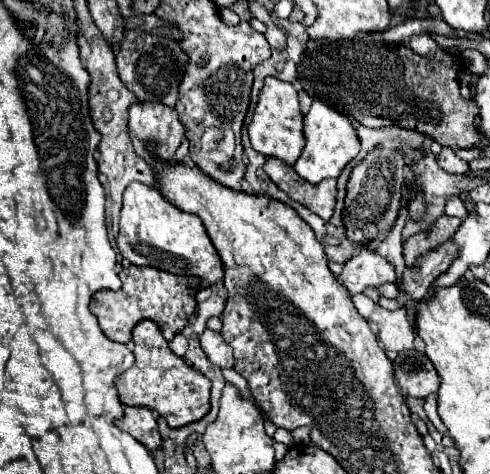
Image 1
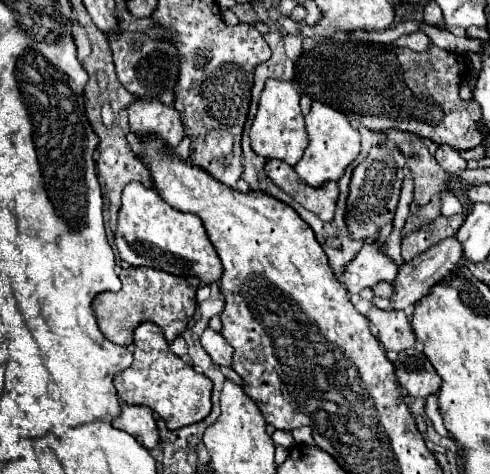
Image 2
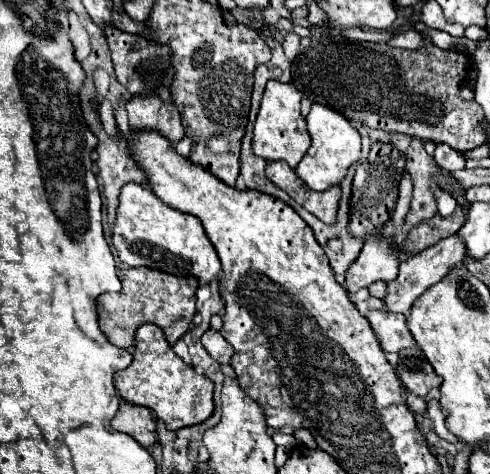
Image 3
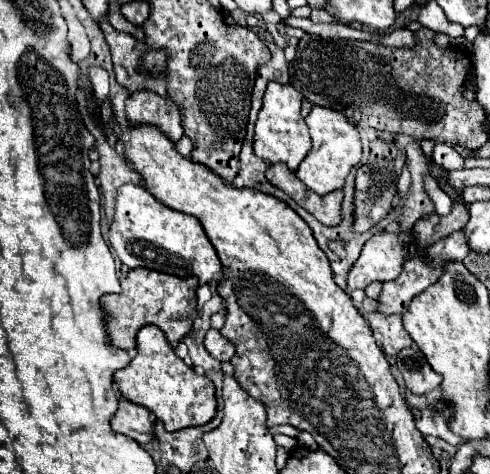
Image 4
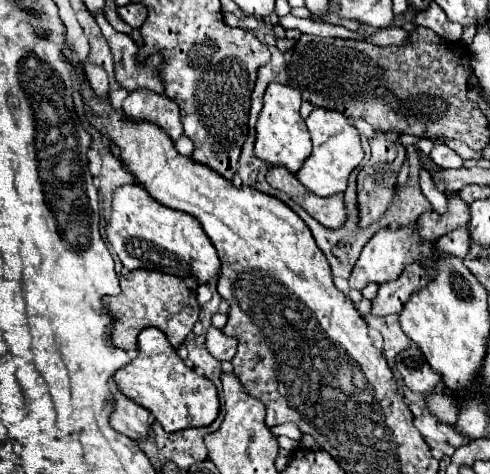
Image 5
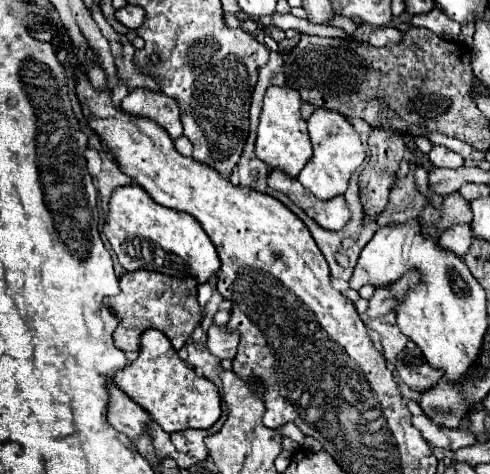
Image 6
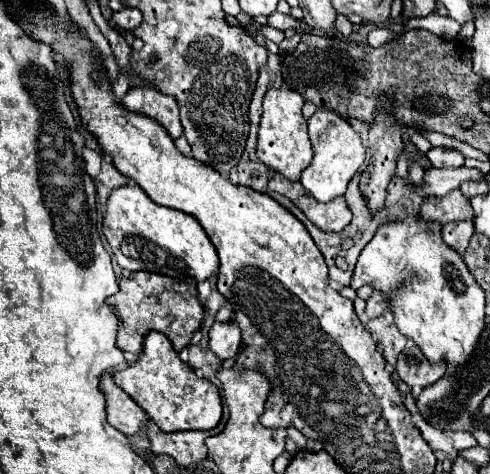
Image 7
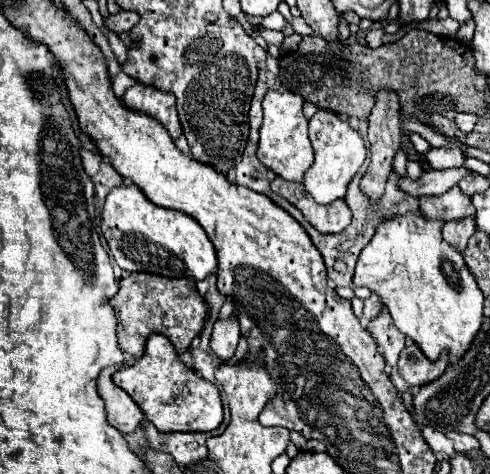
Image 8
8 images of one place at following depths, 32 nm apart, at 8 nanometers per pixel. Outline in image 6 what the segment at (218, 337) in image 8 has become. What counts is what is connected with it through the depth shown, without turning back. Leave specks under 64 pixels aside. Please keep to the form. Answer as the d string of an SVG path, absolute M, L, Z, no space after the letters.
M212 324L210 330L208 330L206 346L216 358L232 360L236 356L236 348L238 348L238 334L228 332L226 328L220 328L220 326Z

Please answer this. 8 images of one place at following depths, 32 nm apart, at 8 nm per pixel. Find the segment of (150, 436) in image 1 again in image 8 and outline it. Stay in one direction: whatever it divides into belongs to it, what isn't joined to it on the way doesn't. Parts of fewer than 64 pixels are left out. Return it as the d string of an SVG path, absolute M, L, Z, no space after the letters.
M108 366L98 376L98 392L106 402L108 422L120 430L122 434L132 434L144 420L144 414L140 412L140 406L112 382L112 374L118 370L118 366Z

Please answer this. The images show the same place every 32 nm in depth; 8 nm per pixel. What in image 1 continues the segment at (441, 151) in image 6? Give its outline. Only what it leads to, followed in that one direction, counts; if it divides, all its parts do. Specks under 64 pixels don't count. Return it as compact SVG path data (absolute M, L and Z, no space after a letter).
M444 148L436 158L438 158L440 168L444 168L446 172L452 172L452 174L466 174L466 172L470 170L468 162L460 160L460 158L454 154L452 148Z

